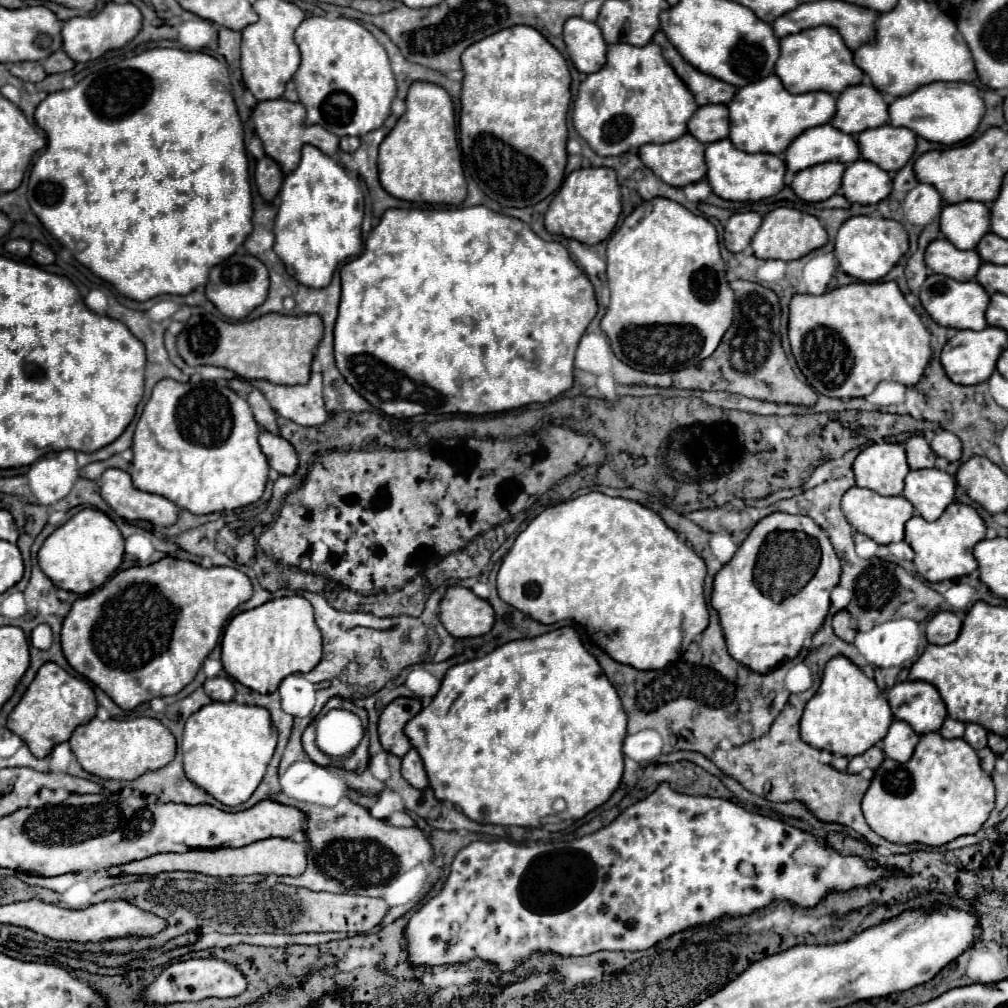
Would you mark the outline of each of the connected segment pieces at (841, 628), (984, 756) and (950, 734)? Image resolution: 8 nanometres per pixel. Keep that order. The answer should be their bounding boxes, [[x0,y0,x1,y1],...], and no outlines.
[[832,610,858,642],[978,748,996,774],[940,718,966,738]]

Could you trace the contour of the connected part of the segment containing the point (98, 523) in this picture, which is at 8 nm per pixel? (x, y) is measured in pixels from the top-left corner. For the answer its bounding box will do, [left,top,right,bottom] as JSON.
[38,508,124,594]

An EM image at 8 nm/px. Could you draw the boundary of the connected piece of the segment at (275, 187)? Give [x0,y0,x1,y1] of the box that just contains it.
[254,156,284,202]

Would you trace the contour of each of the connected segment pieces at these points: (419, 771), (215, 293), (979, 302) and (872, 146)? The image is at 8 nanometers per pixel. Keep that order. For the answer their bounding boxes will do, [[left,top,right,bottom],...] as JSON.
[[402,748,428,788],[206,252,268,320],[918,274,990,330],[858,124,916,170]]

